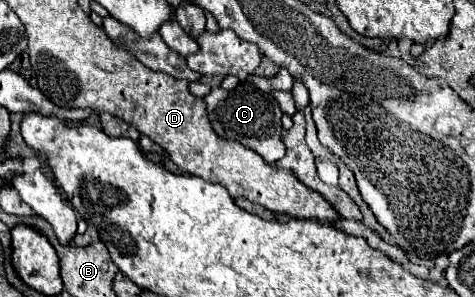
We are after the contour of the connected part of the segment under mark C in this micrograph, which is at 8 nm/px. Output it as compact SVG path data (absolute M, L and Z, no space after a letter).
M246 81L232 91L214 87L204 97L204 101L208 105L210 123L218 133L218 137L242 143L244 147L256 151L268 165L274 165L278 159L284 157L286 147L282 143L282 123L280 123L282 109L270 93L262 93L250 81Z

